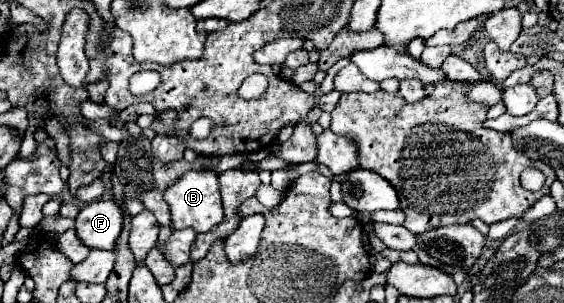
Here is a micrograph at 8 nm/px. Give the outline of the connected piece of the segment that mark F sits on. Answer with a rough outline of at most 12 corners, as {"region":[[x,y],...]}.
{"region":[[112,200],[86,204],[76,234],[88,248],[114,250],[124,208]]}

